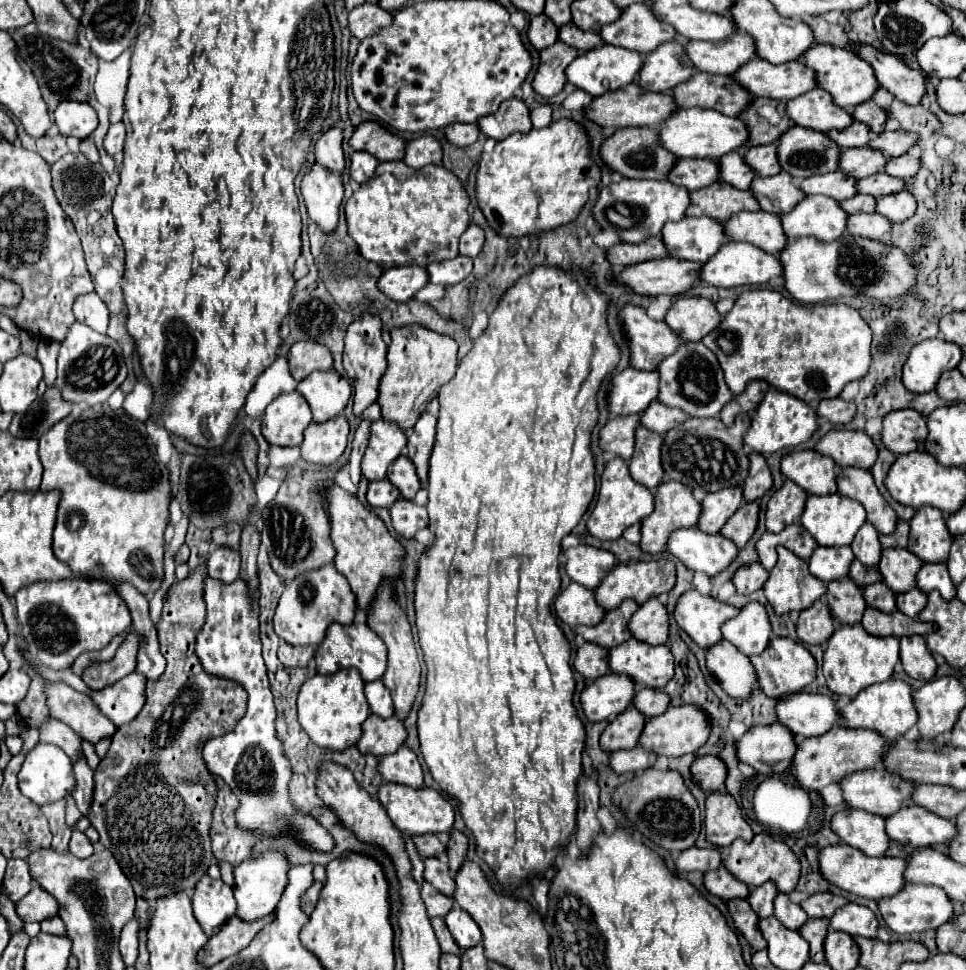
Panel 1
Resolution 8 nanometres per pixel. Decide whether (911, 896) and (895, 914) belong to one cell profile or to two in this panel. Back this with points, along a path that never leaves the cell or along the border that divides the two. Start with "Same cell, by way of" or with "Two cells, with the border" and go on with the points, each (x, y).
Same cell, by way of (914, 908)

